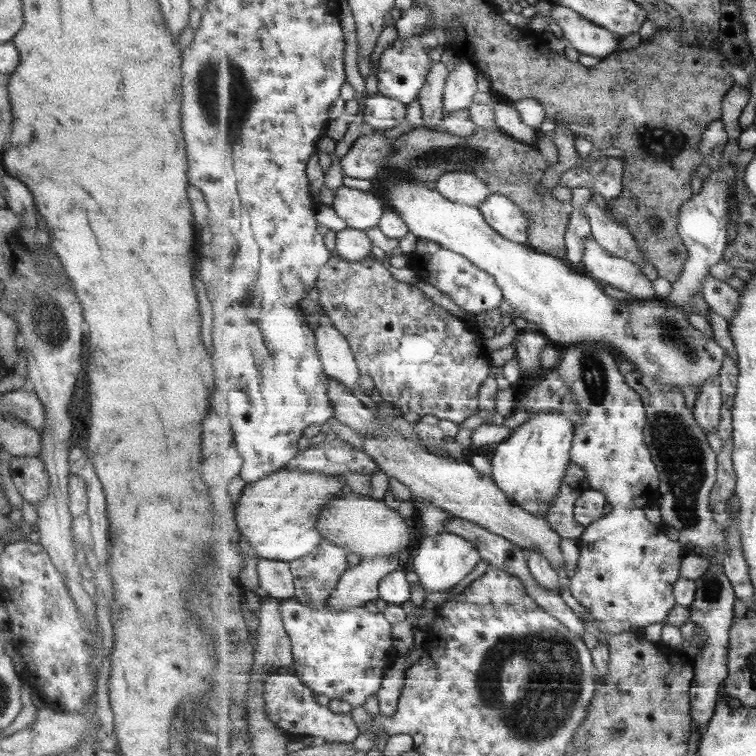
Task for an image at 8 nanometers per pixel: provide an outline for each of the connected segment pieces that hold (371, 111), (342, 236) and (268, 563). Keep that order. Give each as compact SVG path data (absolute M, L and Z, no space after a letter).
M378 92L364 100L362 117L367 128L371 130L391 130L395 124L406 121L406 116L407 104L403 104L403 101Z
M349 227L336 232L334 253L345 260L357 262L372 256L371 248L373 248L373 245L374 242L371 242L366 231Z
M260 559L257 570L260 576L260 595L277 599L290 599L295 596L296 588L290 563Z

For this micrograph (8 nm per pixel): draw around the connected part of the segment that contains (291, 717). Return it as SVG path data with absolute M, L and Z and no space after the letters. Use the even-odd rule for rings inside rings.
M291 670L277 672L265 680L265 710L269 718L289 735L312 736L318 741L353 743L360 735L351 714L337 714L318 703L315 694Z

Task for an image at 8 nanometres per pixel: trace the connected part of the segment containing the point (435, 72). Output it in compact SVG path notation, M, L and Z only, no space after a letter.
M440 61L432 64L426 78L426 84L418 96L421 103L425 124L428 129L442 126L444 122L444 93L450 72Z

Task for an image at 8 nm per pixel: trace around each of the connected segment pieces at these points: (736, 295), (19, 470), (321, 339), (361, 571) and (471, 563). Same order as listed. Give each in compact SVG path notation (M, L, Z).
M707 275L706 278L702 292L705 302L713 312L721 314L723 318L731 322L733 316L737 316L737 310L741 306L741 292L733 290L727 282L714 276Z
M17 456L9 459L11 480L25 502L37 505L47 494L49 476L39 456Z
M327 313L316 331L316 346L322 357L324 371L351 390L357 386L361 374L350 341L333 324Z
M378 556L377 558L362 559L355 567L347 569L339 581L335 592L332 592L329 600L329 608L345 610L350 608L364 607L367 602L380 598L379 583L387 574L397 569L404 568L404 563L398 556Z
M447 533L431 534L421 541L413 566L419 580L428 592L450 591L457 586L465 576L473 575L475 566L481 562L482 556L478 546L462 536Z

